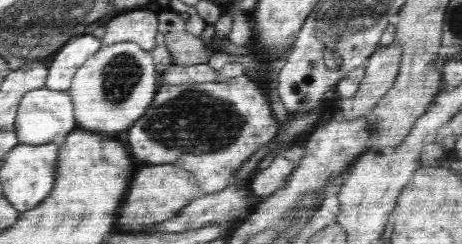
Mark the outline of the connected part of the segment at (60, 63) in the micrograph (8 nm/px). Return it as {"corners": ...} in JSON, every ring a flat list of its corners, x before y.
{"corners":[[93,35,71,39,48,61,48,74,44,87,53,91,68,92,76,71,90,55,97,53,102,45,102,40]]}

